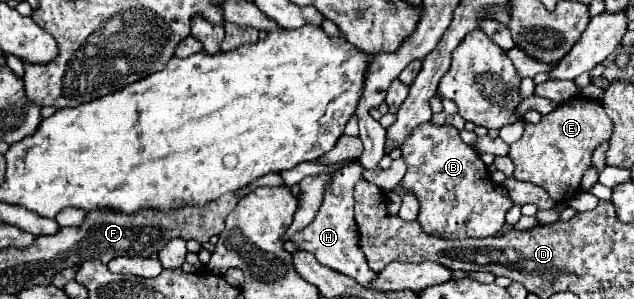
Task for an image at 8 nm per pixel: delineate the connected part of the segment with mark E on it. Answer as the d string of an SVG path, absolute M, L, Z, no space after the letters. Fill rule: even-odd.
M582 95L558 105L552 113L542 115L540 123L526 123L524 135L510 145L508 157L514 161L514 177L518 181L530 181L548 191L556 203L570 201L580 191L584 171L590 167L590 159L598 143L610 141L614 123L602 109L600 101L586 99Z

